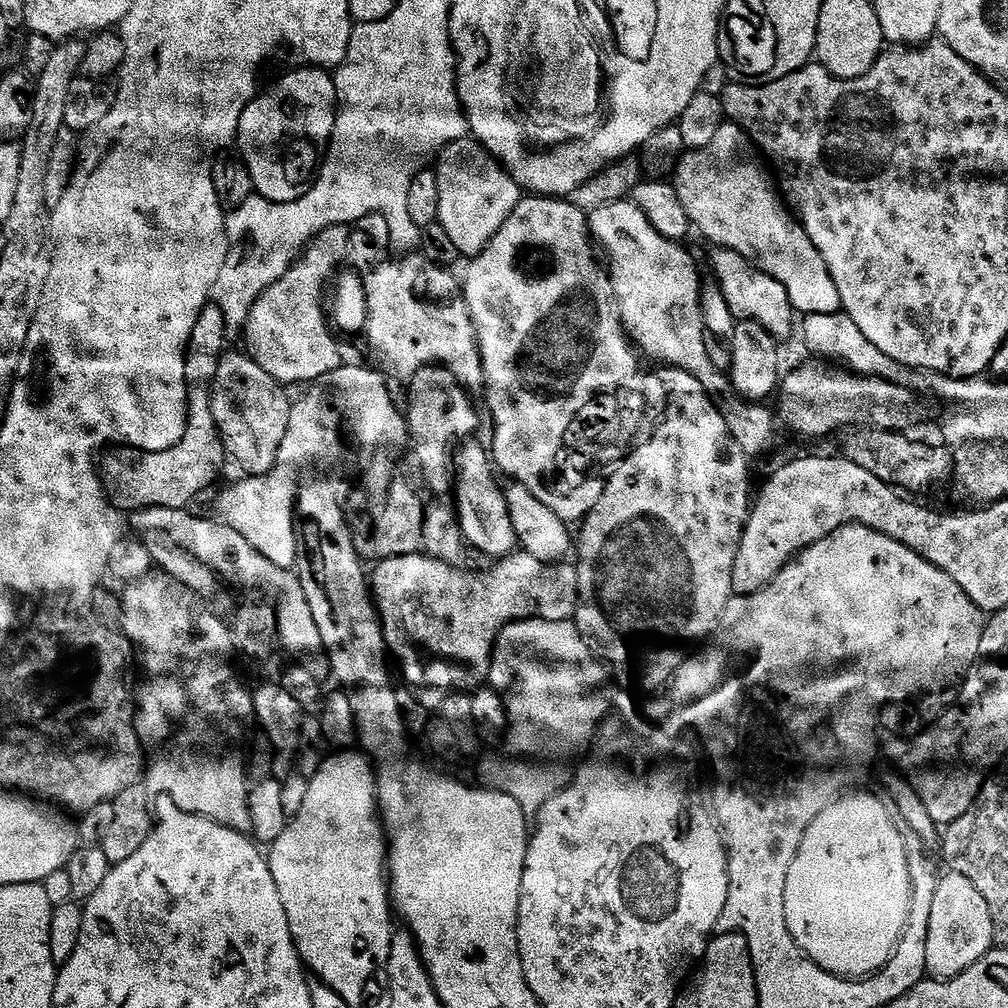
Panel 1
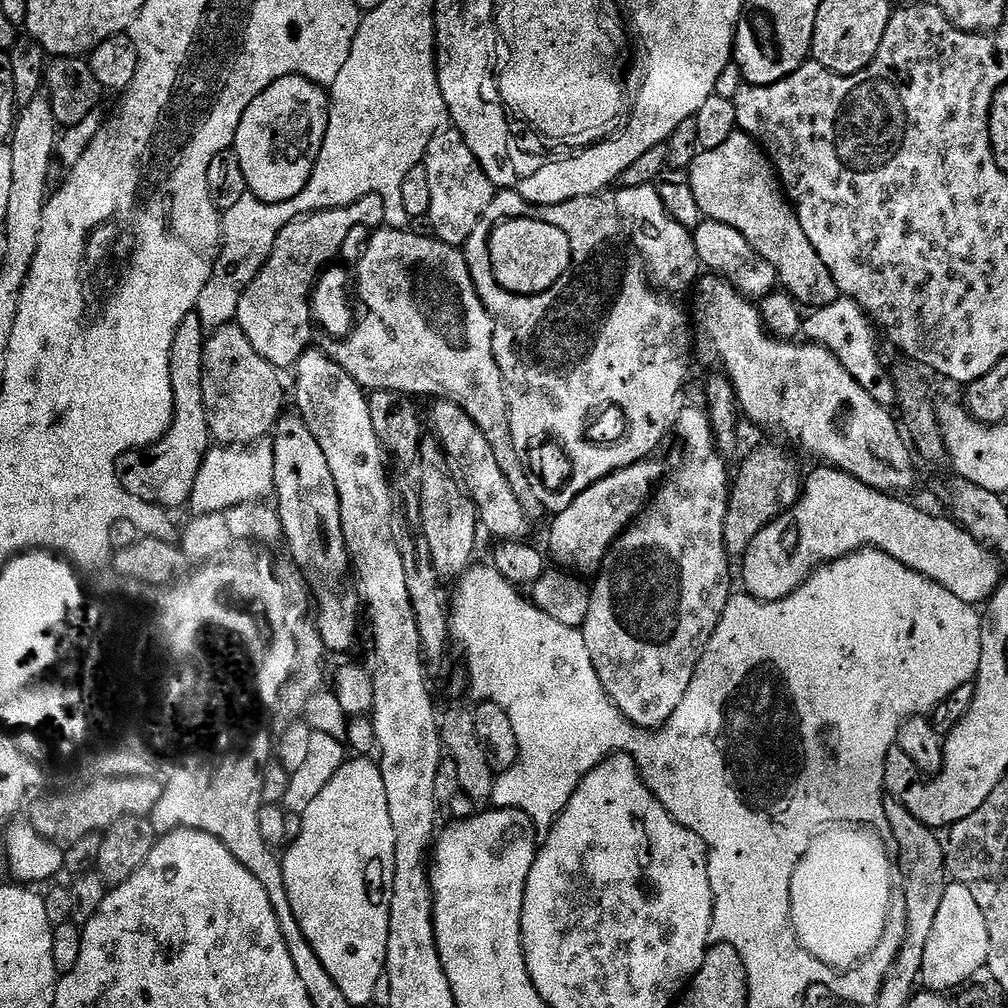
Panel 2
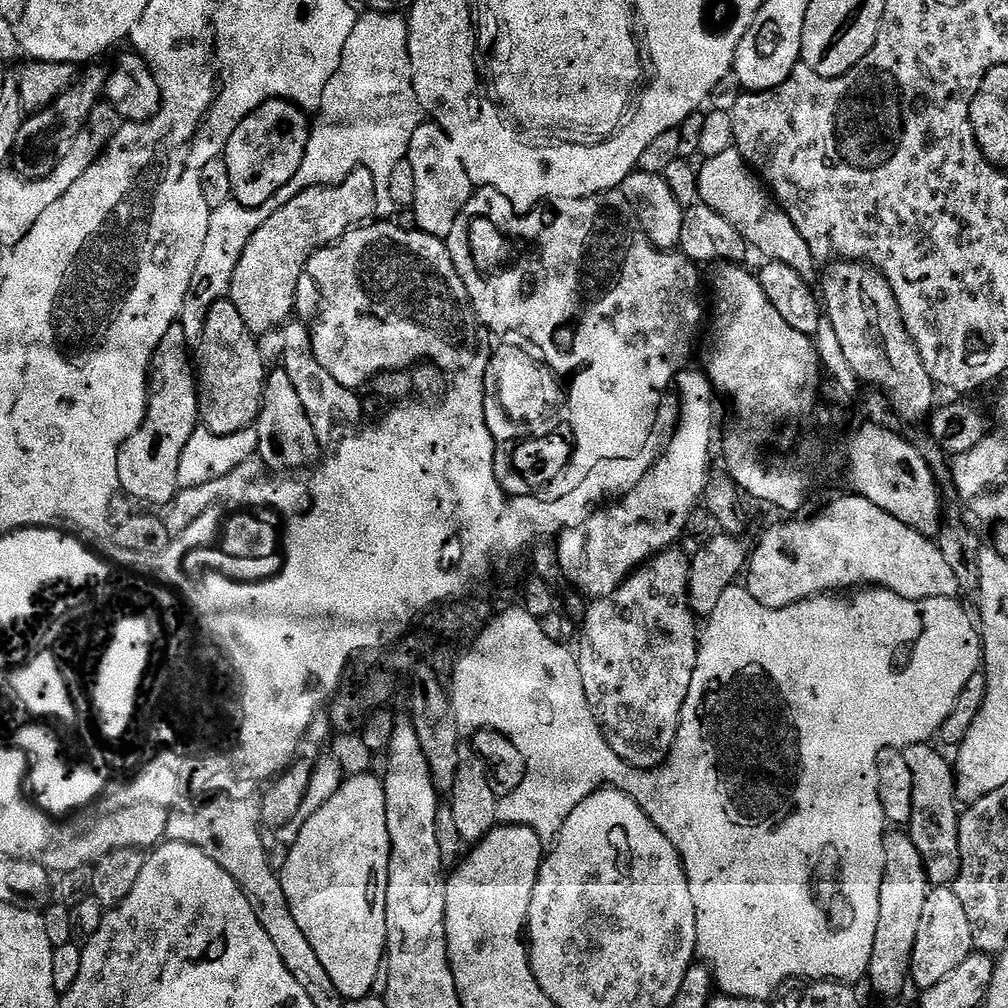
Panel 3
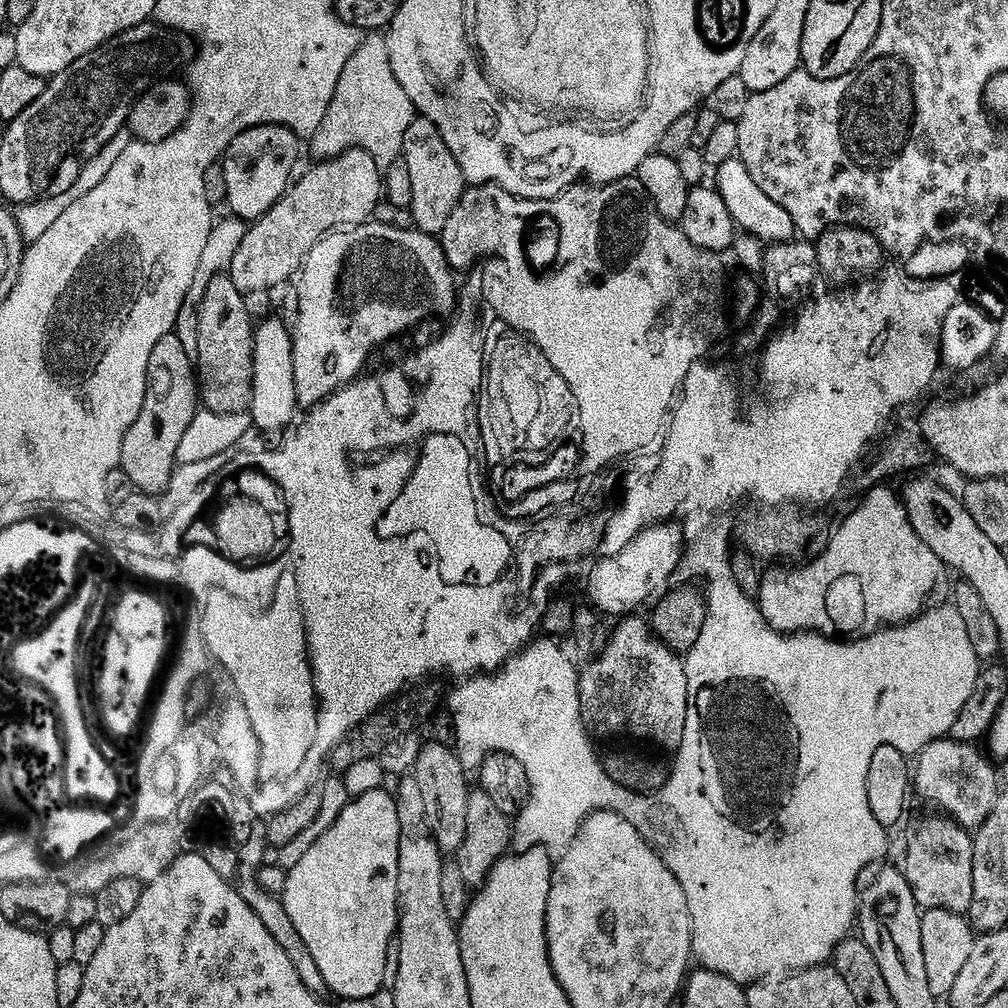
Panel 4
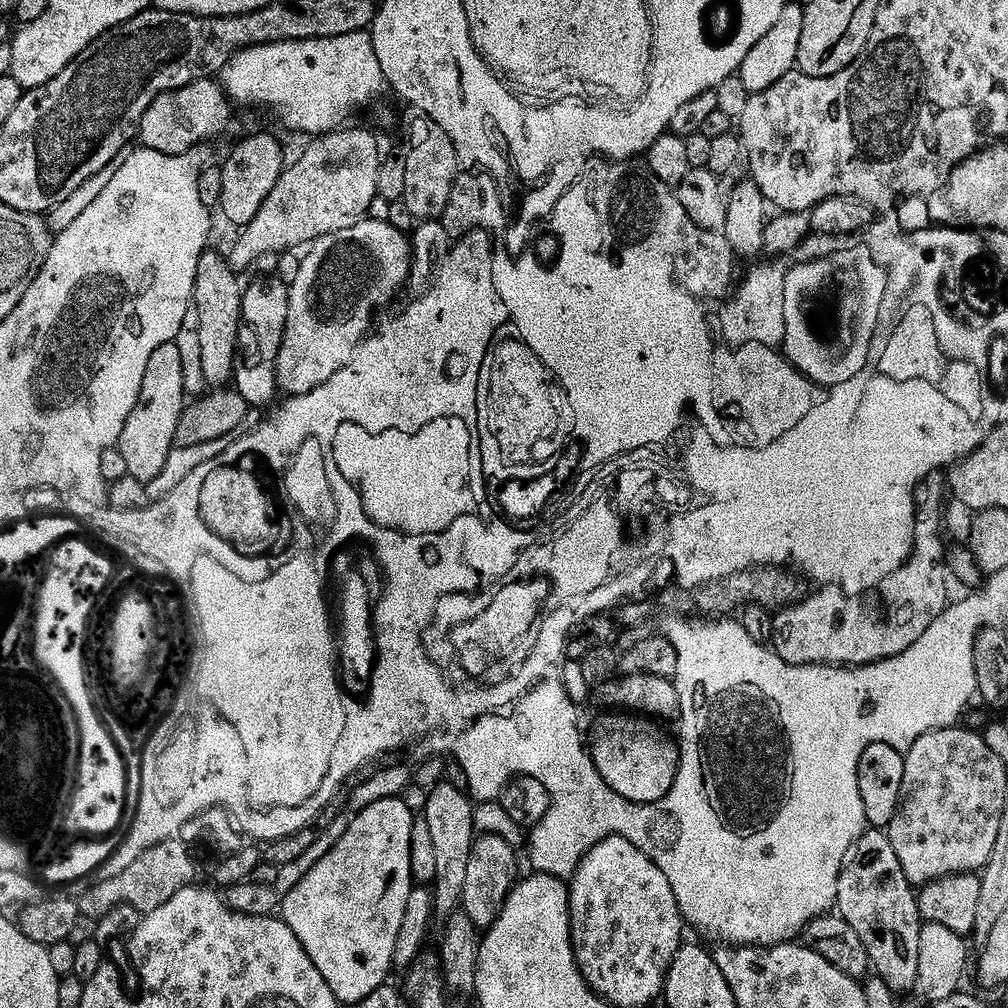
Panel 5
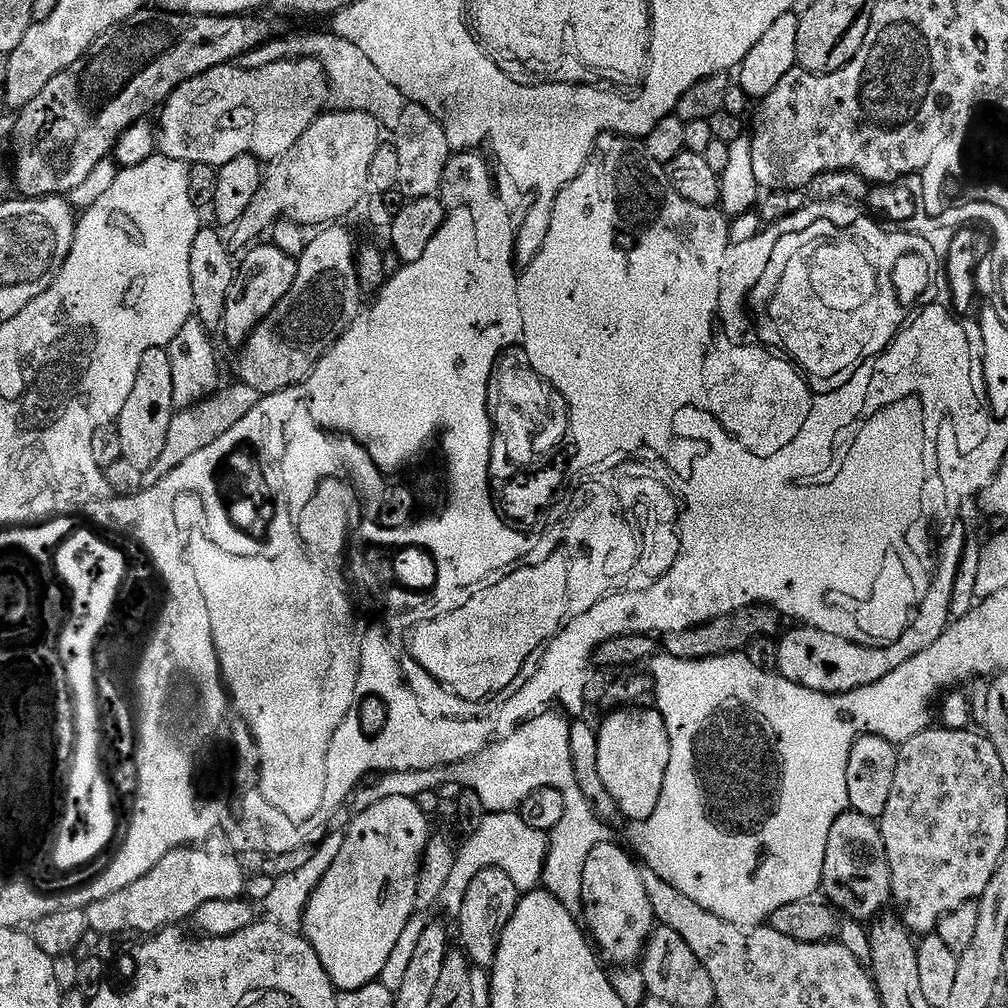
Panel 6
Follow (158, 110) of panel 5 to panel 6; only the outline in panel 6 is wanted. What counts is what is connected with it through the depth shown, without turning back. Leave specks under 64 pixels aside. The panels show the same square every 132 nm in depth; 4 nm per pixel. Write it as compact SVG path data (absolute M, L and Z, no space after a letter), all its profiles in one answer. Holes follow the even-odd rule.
M289 58L261 68L249 68L235 63L223 64L214 70L206 70L178 86L168 95L159 109L160 124L156 128L159 155L174 158L186 165L208 164L220 169L234 158L255 156L261 162L281 160L296 145L298 138L325 111L330 96L328 75L315 58Z

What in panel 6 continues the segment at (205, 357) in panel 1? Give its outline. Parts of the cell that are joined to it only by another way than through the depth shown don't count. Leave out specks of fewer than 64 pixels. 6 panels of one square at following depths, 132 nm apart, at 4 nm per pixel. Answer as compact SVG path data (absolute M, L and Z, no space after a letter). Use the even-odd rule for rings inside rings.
M151 348L146 350L146 354L142 354L138 378L134 378L134 390L130 390L130 398L126 398L126 406L122 406L118 421L123 460L138 466L140 472L147 473L166 450L166 436L173 415L174 373L170 370L168 349Z

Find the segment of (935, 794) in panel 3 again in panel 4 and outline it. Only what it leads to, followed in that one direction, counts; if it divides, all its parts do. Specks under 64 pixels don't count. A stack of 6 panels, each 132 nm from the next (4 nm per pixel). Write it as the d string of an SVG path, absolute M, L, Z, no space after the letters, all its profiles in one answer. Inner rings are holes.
M936 816L917 822L904 852L902 871L921 909L964 914L974 898L974 836L955 820Z

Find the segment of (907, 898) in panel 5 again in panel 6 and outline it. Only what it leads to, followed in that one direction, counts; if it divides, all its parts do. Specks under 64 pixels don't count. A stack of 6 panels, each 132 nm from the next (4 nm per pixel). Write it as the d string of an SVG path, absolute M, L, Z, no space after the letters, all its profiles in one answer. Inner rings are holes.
M849 810L836 819L834 826L830 826L830 838L826 838L826 862L822 870L822 892L823 895L828 895L825 896L827 903L833 908L841 913L848 912L844 914L861 922L875 921L887 909L884 907L887 906L888 899L890 901L893 899L894 889L890 862L877 821L871 820L866 814Z

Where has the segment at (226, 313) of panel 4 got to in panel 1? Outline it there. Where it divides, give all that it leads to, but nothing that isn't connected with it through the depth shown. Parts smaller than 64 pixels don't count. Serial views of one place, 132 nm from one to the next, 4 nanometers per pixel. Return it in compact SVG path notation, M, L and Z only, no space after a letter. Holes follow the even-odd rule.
M225 351L224 356L218 362L218 374L214 374L212 383L212 413L214 422L218 426L221 436L229 453L240 456L244 452L244 444L240 441L240 416L244 416L244 428L248 431L248 440L252 443L252 452L244 456L244 464L248 470L255 470L257 473L267 472L276 463L276 455L282 446L282 438L286 438L286 426L290 426L290 410L293 403L288 400L285 385L279 384L258 362L254 362L247 351L240 352Z

